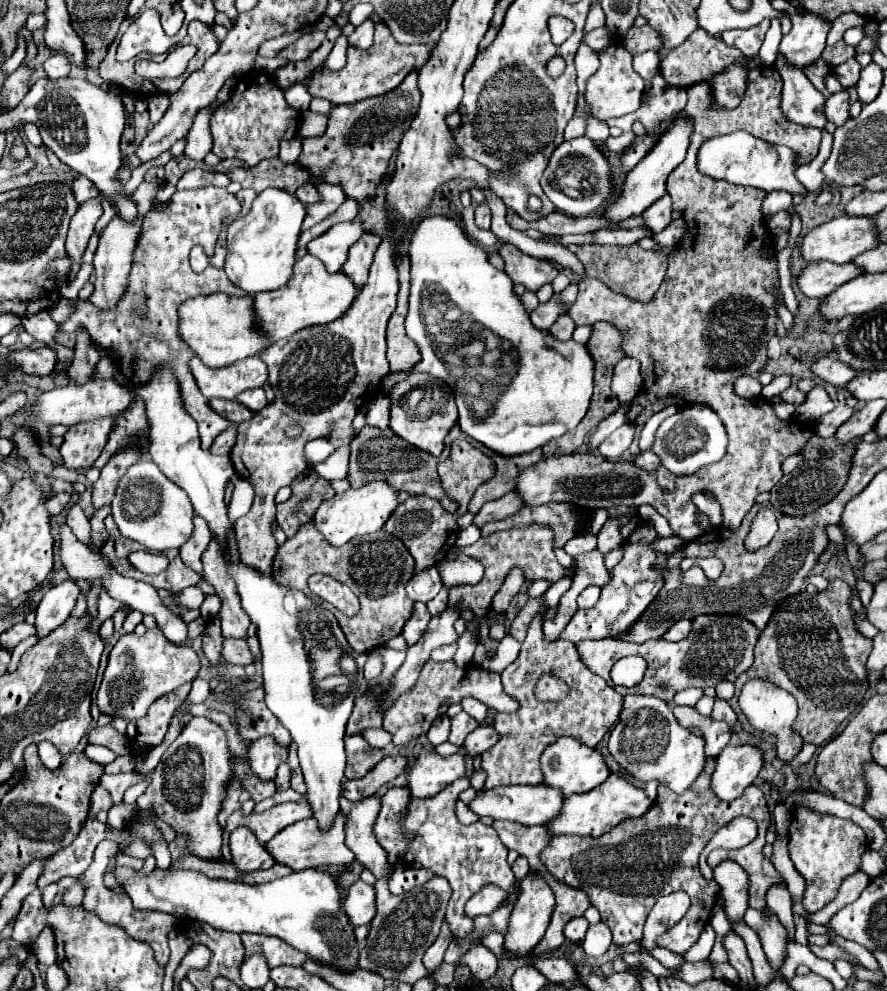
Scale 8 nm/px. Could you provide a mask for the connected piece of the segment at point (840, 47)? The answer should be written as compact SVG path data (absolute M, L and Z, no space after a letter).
M840 41L840 43L834 45L834 47L826 47L822 59L824 59L830 67L836 67L836 65L846 63L850 57L854 57L854 53L856 53L854 47L848 47L844 41Z

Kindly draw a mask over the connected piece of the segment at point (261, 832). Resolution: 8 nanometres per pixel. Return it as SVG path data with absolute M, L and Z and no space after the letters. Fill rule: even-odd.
M300 799L300 803L280 803L264 813L250 813L248 817L242 817L242 813L236 811L228 817L226 829L234 831L236 827L246 825L256 833L260 843L268 843L268 839L284 827L308 817L312 817L312 807L308 807L306 799Z

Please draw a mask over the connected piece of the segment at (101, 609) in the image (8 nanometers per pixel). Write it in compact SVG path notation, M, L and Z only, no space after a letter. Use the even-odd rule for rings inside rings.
M102 589L100 599L98 599L98 615L96 615L96 619L92 621L92 631L98 631L98 629L100 629L100 625L102 625L108 617L112 617L116 611L126 609L126 607L128 607L126 603L120 603L120 601L112 599L112 597Z

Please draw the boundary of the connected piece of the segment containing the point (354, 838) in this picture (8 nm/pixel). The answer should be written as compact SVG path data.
M341 795L340 811L348 817L346 845L356 855L356 861L372 871L376 879L390 879L394 869L386 859L386 851L376 843L372 833L372 825L380 811L380 795L372 795L356 803Z

